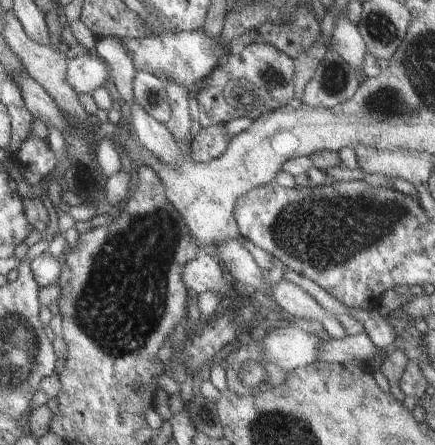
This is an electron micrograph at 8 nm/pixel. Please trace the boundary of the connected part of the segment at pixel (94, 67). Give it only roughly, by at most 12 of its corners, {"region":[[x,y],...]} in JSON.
{"region":[[92,51],[68,59],[65,78],[76,95],[110,81]]}

